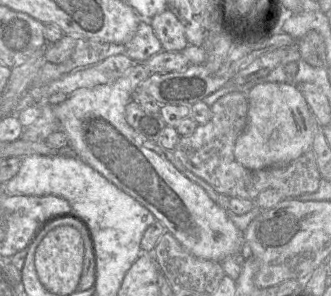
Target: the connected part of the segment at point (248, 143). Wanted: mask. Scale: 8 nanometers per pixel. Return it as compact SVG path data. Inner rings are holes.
M261 83L246 92L247 124L236 140L234 156L250 170L284 166L312 148L315 118L297 85L292 83Z

